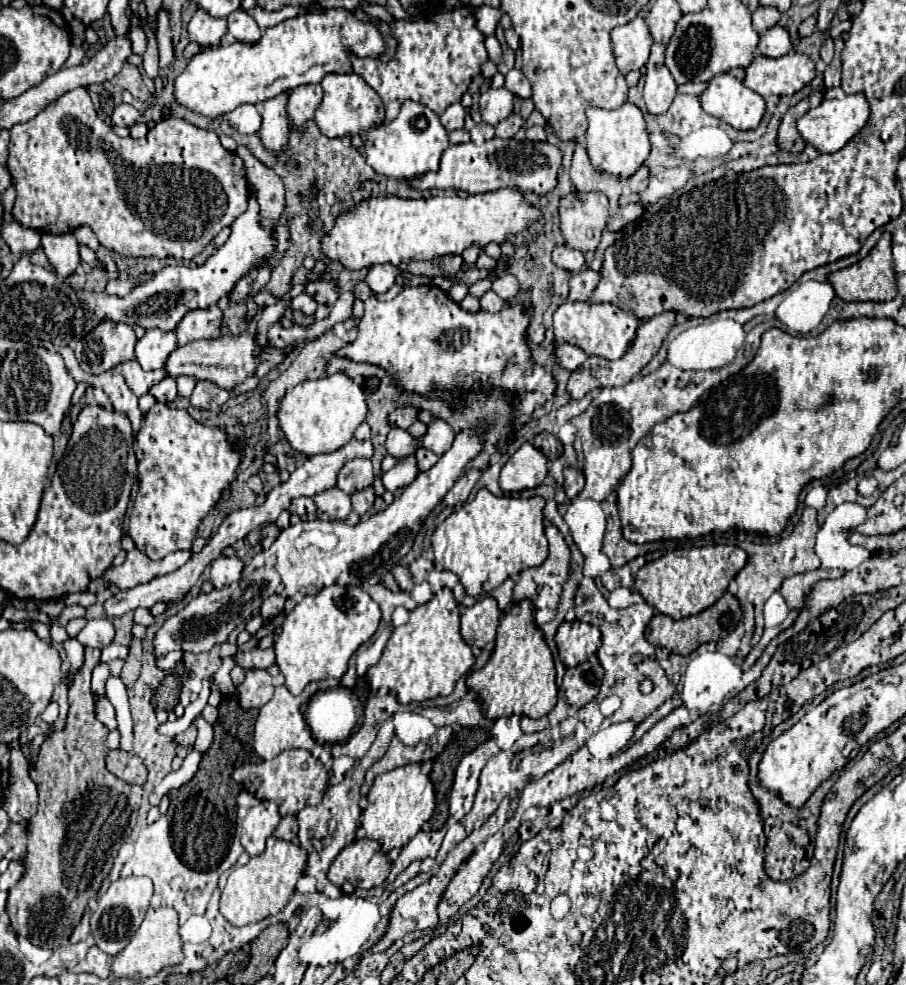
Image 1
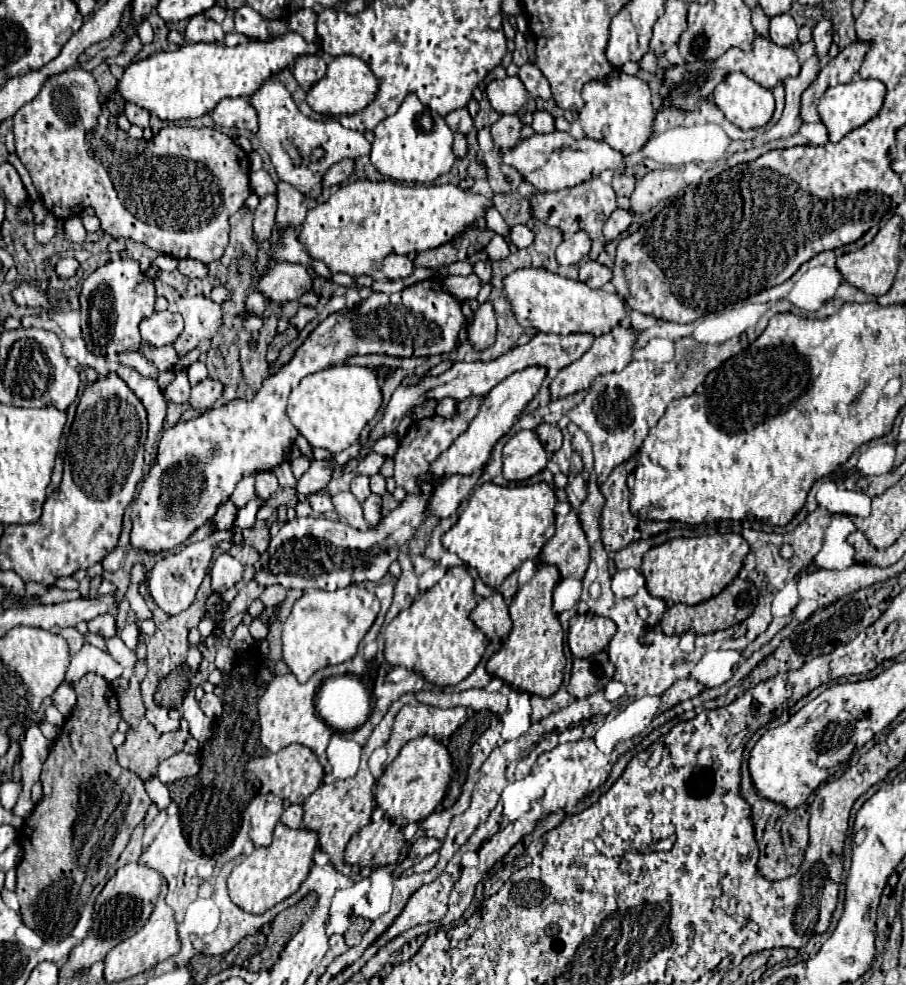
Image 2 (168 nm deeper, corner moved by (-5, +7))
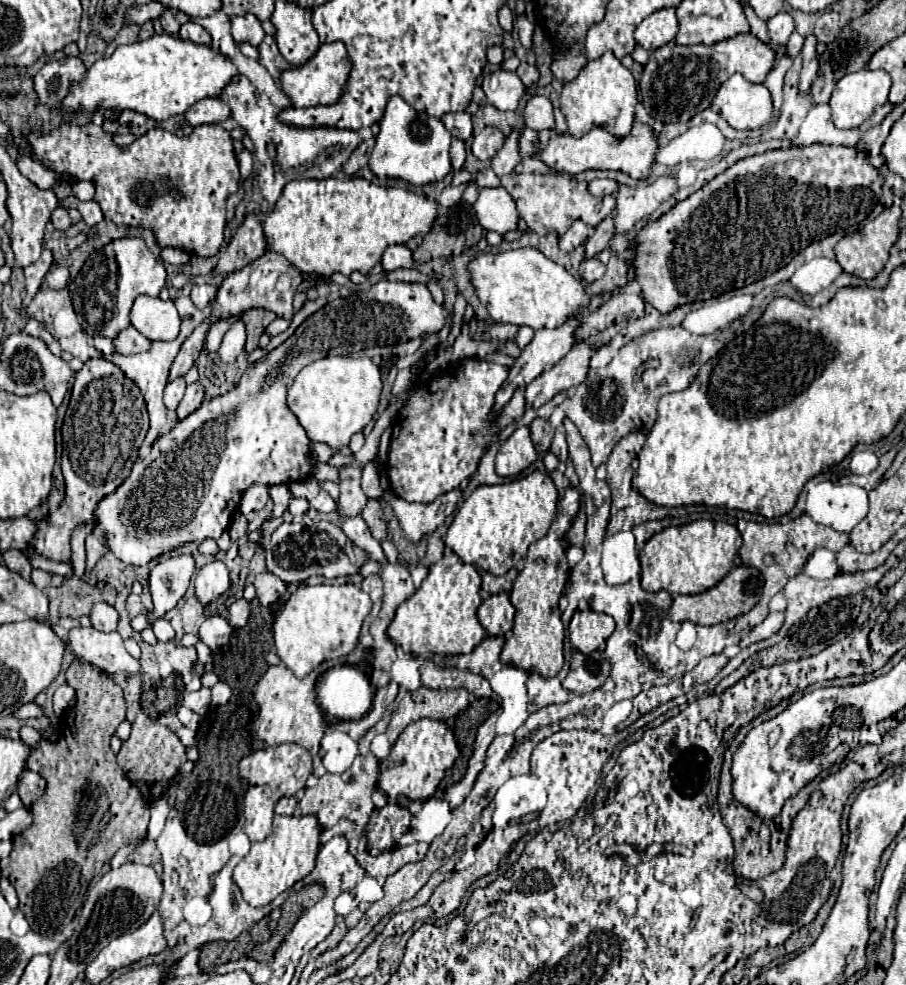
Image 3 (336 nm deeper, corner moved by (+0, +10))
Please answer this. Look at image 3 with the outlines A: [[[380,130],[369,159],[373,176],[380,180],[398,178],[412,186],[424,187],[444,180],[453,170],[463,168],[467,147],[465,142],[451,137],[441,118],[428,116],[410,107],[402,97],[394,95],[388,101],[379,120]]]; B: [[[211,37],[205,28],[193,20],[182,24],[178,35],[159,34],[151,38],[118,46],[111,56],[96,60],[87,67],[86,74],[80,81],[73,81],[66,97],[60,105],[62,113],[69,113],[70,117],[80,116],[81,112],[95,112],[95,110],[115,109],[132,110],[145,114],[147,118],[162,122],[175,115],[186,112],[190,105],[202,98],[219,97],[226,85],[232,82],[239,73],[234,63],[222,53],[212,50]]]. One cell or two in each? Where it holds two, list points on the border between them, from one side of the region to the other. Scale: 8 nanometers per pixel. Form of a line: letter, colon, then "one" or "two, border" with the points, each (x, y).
A: two, border (451, 137), (448, 155), (453, 169)
B: two, border (176, 35), (194, 43), (209, 46)

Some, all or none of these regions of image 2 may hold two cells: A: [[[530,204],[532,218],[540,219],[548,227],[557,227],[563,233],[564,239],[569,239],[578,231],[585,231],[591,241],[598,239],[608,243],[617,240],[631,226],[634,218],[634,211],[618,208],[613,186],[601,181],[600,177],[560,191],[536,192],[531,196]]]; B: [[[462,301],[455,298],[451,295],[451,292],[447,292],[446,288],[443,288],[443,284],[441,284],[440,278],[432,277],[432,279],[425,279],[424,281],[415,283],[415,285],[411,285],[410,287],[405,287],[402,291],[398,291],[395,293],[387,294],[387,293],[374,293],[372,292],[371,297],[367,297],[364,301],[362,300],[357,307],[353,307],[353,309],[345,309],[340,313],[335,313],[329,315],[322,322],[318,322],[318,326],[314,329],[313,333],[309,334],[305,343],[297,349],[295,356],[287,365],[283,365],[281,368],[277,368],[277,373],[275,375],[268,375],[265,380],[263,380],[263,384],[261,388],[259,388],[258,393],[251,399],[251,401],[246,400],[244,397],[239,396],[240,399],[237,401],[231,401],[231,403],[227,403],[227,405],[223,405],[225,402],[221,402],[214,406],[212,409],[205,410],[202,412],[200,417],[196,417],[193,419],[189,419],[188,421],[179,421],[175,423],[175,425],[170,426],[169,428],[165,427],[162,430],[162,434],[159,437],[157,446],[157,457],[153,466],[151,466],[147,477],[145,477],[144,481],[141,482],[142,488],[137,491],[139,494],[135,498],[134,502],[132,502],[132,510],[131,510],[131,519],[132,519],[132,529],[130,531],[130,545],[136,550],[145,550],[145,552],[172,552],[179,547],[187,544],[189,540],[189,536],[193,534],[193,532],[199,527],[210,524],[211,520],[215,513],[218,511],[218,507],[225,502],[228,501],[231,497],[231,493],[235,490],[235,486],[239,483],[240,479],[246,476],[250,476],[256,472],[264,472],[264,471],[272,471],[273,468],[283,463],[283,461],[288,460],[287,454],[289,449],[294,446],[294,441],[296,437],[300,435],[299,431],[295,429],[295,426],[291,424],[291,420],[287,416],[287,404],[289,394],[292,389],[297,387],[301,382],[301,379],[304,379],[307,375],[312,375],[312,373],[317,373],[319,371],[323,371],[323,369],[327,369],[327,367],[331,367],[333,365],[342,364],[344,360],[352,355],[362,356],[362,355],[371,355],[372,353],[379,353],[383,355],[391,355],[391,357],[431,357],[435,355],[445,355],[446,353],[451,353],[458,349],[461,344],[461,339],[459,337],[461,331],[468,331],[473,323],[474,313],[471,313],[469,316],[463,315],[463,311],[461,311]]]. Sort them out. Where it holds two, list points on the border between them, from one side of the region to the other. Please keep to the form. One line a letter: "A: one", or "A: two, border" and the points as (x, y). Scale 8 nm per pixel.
A: two, border (618, 208), (606, 219), (602, 227), (604, 240)
B: one

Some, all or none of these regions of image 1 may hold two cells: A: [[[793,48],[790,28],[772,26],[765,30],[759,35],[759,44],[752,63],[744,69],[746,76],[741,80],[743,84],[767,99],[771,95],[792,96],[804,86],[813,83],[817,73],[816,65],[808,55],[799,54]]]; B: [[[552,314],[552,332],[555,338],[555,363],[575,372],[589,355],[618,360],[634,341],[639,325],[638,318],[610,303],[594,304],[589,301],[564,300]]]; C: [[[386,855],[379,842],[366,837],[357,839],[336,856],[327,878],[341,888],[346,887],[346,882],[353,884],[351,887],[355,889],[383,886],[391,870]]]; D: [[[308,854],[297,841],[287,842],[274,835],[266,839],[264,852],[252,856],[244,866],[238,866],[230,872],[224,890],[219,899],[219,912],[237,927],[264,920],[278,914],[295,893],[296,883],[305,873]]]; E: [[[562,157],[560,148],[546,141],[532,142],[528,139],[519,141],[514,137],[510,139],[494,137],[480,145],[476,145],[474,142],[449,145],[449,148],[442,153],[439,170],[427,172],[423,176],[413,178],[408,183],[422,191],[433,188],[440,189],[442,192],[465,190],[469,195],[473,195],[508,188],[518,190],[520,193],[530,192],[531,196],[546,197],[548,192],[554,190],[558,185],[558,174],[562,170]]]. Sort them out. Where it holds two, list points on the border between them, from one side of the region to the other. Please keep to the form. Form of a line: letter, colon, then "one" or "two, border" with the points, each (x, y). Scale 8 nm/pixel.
A: two, border (792, 50), (777, 57), (769, 57), (759, 52), (756, 53)
B: two, border (556, 342), (567, 341), (570, 344), (581, 347), (589, 354)
C: one
D: one
E: one

